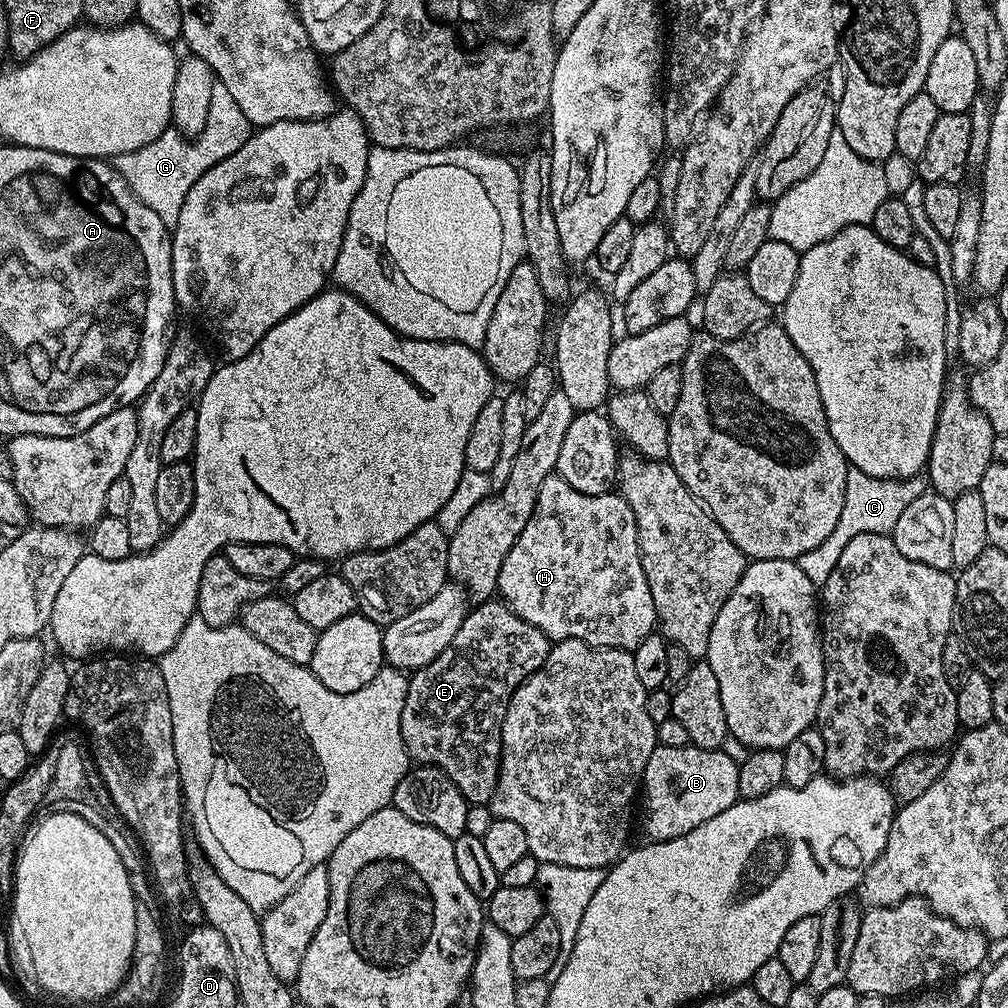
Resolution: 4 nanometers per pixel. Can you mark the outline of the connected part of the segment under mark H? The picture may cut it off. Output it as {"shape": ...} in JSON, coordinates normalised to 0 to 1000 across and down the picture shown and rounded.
{"shape":[[[546,471],[542,478],[538,478],[538,486],[534,490],[534,498],[530,502],[530,510],[526,510],[526,518],[522,518],[522,526],[514,530],[514,538],[506,542],[506,550],[502,550],[502,558],[498,558],[498,565],[494,569],[492,578],[495,594],[504,600],[514,613],[526,617],[526,621],[534,621],[544,631],[545,635],[576,635],[588,639],[591,643],[622,643],[624,645],[633,641],[637,633],[641,633],[652,622],[649,593],[645,589],[645,581],[641,577],[641,565],[637,565],[637,554],[633,542],[633,522],[629,518],[629,506],[619,497],[619,493],[607,488],[598,488],[596,492],[577,490],[565,482],[554,471]]]}

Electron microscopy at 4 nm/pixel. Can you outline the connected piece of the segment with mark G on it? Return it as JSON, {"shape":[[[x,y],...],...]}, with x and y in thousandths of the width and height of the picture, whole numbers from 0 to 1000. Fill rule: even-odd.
{"shape":[[[215,81],[212,93],[208,93],[208,117],[204,117],[204,125],[198,135],[188,137],[169,125],[153,141],[110,156],[109,163],[132,192],[149,204],[152,214],[161,216],[163,227],[170,228],[177,224],[177,211],[181,208],[181,200],[185,200],[185,192],[188,192],[188,185],[192,185],[208,165],[228,157],[228,153],[246,140],[247,134],[244,113],[240,113],[236,101],[228,95],[228,89]]]}

